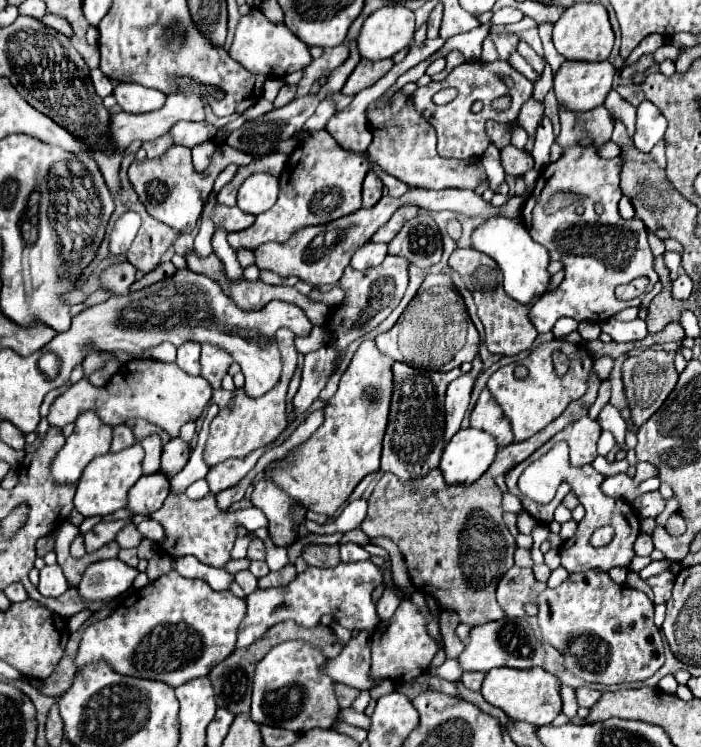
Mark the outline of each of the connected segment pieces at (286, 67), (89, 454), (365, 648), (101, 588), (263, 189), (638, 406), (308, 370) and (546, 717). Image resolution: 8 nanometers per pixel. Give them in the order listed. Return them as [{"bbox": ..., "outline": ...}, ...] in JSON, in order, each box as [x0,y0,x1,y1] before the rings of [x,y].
[{"bbox":[229,9,313,77],"outline":[[[251,9],[251,13],[239,19],[229,55],[237,63],[241,63],[247,71],[255,75],[261,73],[261,75],[271,75],[271,77],[283,77],[287,73],[301,71],[313,61],[309,47],[299,37],[295,37],[285,23],[269,21],[261,9]]]},{"bbox":[51,411,111,485],"outline":[[[87,411],[77,417],[75,431],[67,437],[61,451],[51,463],[51,477],[57,485],[75,483],[81,477],[85,465],[109,451],[111,427],[101,423],[101,419]]]},{"bbox":[321,631,379,691],"outline":[[[371,631],[357,633],[335,659],[325,659],[321,671],[337,683],[367,691],[379,681],[369,677],[369,639]]]},{"bbox":[77,559,139,601],"outline":[[[105,559],[87,565],[77,593],[83,601],[109,601],[119,597],[133,585],[139,569],[125,565],[119,559]]]},{"bbox":[237,173,277,215],"outline":[[[255,173],[243,181],[237,195],[237,207],[249,215],[259,215],[275,205],[277,193],[277,177],[269,173]]]},{"bbox":[623,349,679,427],"outline":[[[645,349],[639,355],[627,357],[623,363],[623,385],[625,385],[625,397],[631,409],[631,419],[637,427],[641,427],[641,423],[645,423],[645,419],[649,419],[667,399],[667,395],[673,391],[679,373],[673,367],[673,357],[675,353],[669,351],[653,351],[653,349]]]},{"bbox":[293,347,337,417],"outline":[[[321,347],[321,349],[305,355],[301,385],[299,385],[297,395],[293,397],[297,417],[309,411],[311,403],[319,397],[321,389],[327,385],[331,373],[333,373],[333,361],[336,358],[337,352],[333,347]]]},{"bbox":[481,667,563,727],"outline":[[[533,667],[533,669],[493,669],[485,675],[485,683],[481,687],[481,695],[491,705],[503,709],[515,721],[527,721],[537,727],[549,725],[563,709],[563,701],[559,695],[561,679],[553,673]]]}]

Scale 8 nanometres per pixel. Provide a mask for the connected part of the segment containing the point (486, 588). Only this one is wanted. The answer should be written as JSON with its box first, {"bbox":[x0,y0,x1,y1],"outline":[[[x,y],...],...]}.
{"bbox":[361,371,601,625],"outline":[[[593,371],[589,375],[587,393],[573,401],[565,415],[559,415],[549,427],[541,429],[533,439],[525,443],[511,443],[497,451],[493,465],[473,485],[445,485],[439,469],[431,469],[427,475],[413,481],[401,481],[393,473],[383,473],[369,497],[369,511],[361,523],[361,529],[369,537],[389,537],[395,541],[405,557],[411,583],[417,591],[437,599],[443,611],[455,611],[461,623],[481,625],[503,617],[495,591],[499,579],[513,567],[515,537],[509,533],[501,519],[501,489],[495,485],[495,477],[509,473],[515,465],[529,459],[543,443],[567,425],[587,415],[587,409],[597,397],[601,379]]]}

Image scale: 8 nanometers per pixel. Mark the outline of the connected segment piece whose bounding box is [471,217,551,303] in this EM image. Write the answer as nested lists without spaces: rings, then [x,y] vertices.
[[[493,217],[483,225],[475,227],[471,233],[473,249],[489,255],[497,261],[505,277],[505,291],[517,299],[519,303],[529,303],[533,295],[543,295],[547,291],[547,283],[551,275],[547,273],[549,253],[539,243],[533,243],[529,231],[525,231],[521,219],[507,219],[507,217]]]

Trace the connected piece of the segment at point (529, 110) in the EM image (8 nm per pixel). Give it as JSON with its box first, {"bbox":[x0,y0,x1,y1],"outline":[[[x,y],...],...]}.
{"bbox":[519,97,544,153],"outline":[[[531,97],[529,101],[525,101],[525,105],[521,107],[521,113],[519,113],[519,125],[529,133],[529,141],[525,145],[525,151],[531,153],[533,149],[533,139],[535,139],[535,127],[538,127],[542,117],[544,115],[544,106],[542,103],[536,101]]]}

